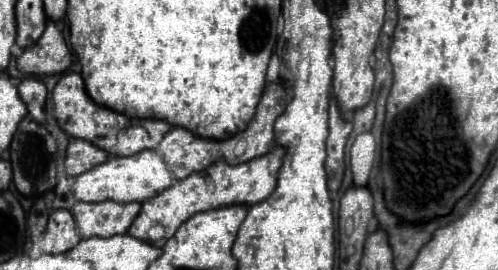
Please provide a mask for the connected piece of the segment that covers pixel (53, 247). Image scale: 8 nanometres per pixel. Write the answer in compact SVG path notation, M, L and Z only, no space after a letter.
M68 209L52 211L48 227L42 235L44 253L66 253L80 243L76 221Z

